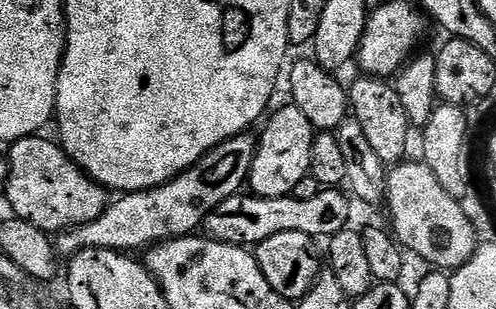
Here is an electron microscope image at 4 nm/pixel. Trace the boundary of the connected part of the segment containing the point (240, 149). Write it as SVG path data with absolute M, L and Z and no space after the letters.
M249 132L236 134L231 140L211 148L211 152L207 152L195 165L170 182L150 190L140 190L137 194L121 194L118 202L117 199L110 201L103 213L91 220L91 224L76 226L74 230L56 235L57 254L72 256L80 250L145 252L158 242L187 238L200 231L205 217L246 185L249 168L257 151L257 138L251 135Z

